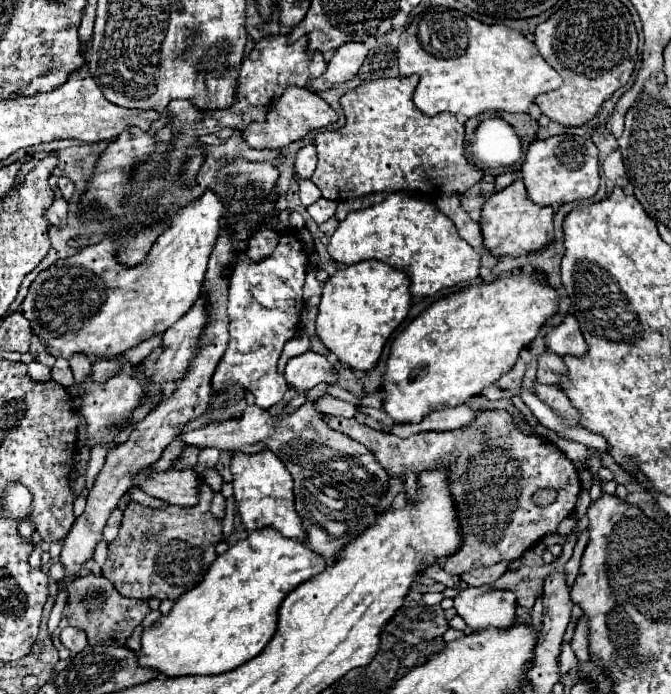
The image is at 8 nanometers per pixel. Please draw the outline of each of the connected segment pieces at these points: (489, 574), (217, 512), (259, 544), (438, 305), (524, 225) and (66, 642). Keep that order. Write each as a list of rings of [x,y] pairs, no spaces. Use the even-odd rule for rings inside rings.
[[[498,562],[496,566],[482,566],[482,568],[474,568],[468,570],[466,574],[462,574],[462,582],[466,582],[468,586],[484,586],[484,584],[492,584],[498,576],[502,576],[508,570],[508,562]]]
[[[214,492],[214,498],[212,498],[212,508],[210,508],[210,512],[212,512],[216,518],[220,518],[220,520],[222,520],[222,516],[224,516],[224,510],[226,510],[226,500],[224,500],[224,496],[222,496],[220,492]]]
[[[260,528],[250,532],[244,540],[236,542],[228,552],[214,560],[214,566],[206,572],[206,578],[176,600],[168,616],[160,616],[156,628],[144,628],[142,650],[138,660],[146,668],[156,668],[164,676],[188,676],[188,674],[222,674],[238,668],[246,660],[252,660],[264,650],[278,628],[278,610],[282,600],[308,578],[326,570],[326,562],[320,554],[314,554],[302,540],[286,538],[276,528]]]
[[[528,274],[468,286],[436,300],[394,338],[382,376],[382,408],[396,424],[418,424],[434,410],[466,404],[514,366],[518,352],[556,312],[556,302],[558,292]]]
[[[514,180],[508,188],[492,194],[484,208],[480,218],[480,228],[484,234],[484,246],[496,256],[520,256],[522,250],[526,254],[544,250],[550,244],[550,230],[552,230],[552,206],[538,206],[534,204],[528,194],[522,180]]]
[[[68,626],[68,628],[64,628],[64,630],[60,632],[60,642],[62,642],[62,646],[66,646],[72,654],[82,652],[82,650],[86,648],[86,644],[88,644],[84,630],[72,628],[72,626]]]

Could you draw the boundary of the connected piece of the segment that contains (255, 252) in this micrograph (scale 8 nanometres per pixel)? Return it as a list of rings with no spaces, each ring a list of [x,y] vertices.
[[[262,226],[256,236],[248,238],[246,246],[248,246],[248,256],[252,260],[260,260],[260,258],[266,258],[274,246],[278,244],[278,232],[276,230],[270,230],[268,226]]]

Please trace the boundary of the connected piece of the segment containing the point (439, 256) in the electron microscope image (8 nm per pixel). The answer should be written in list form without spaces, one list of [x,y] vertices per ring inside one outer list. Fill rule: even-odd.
[[[390,194],[376,206],[350,212],[332,234],[328,252],[346,266],[374,258],[404,270],[410,276],[412,296],[432,296],[442,288],[474,280],[480,268],[480,254],[460,238],[454,222],[436,204],[402,194]]]

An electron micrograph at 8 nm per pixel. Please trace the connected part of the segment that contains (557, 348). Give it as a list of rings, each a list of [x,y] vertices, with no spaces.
[[[566,314],[564,320],[556,328],[552,328],[544,340],[546,340],[546,348],[556,352],[558,356],[564,356],[564,354],[582,356],[582,352],[586,352],[586,342],[572,314]]]

